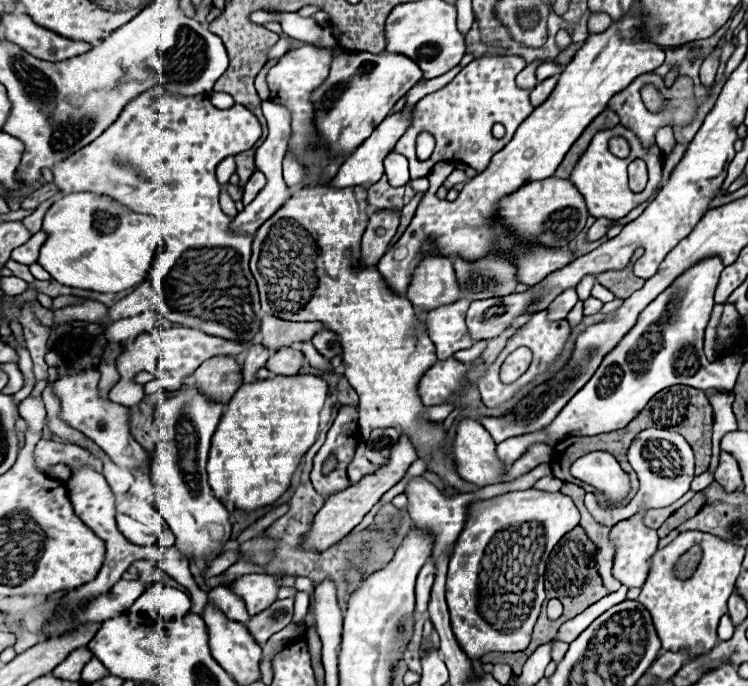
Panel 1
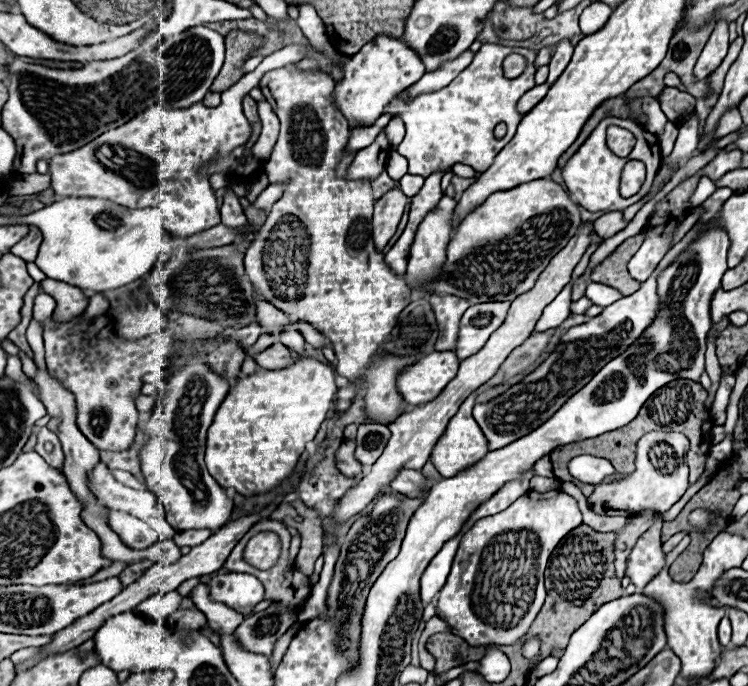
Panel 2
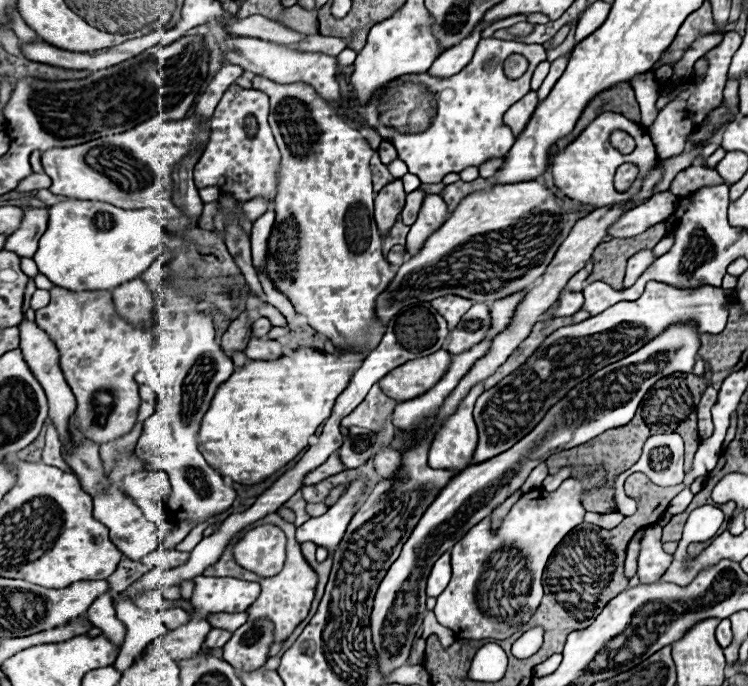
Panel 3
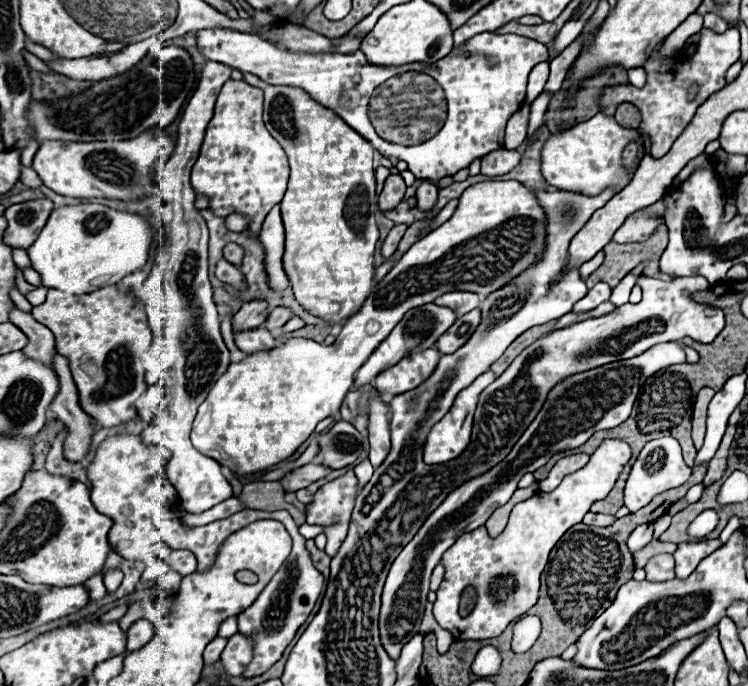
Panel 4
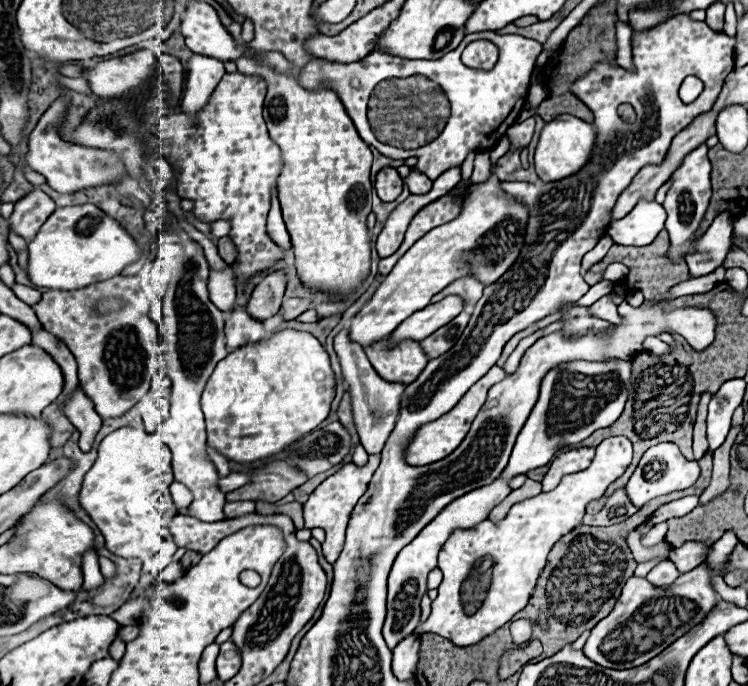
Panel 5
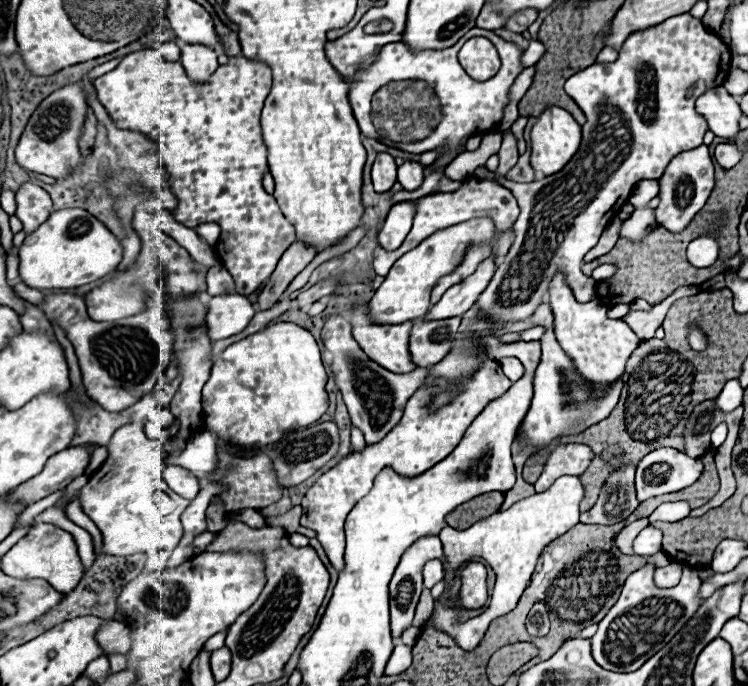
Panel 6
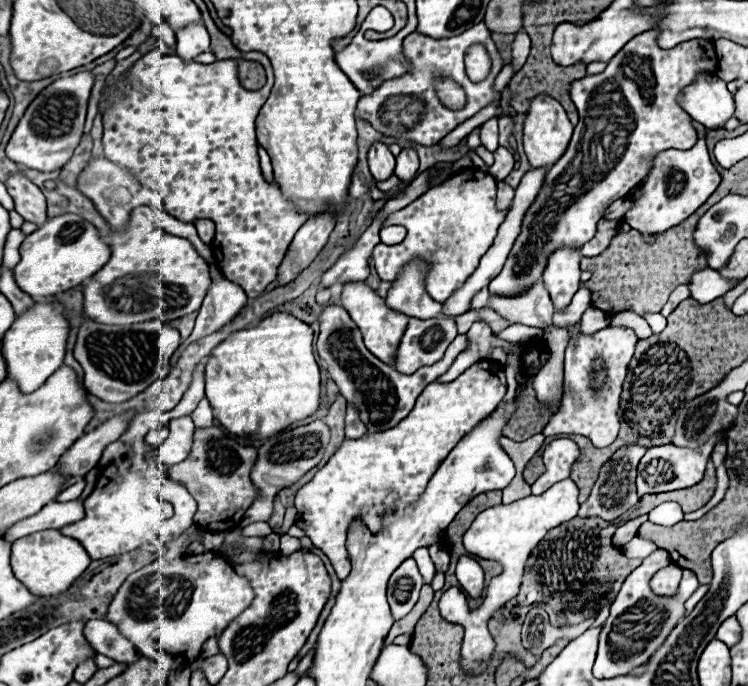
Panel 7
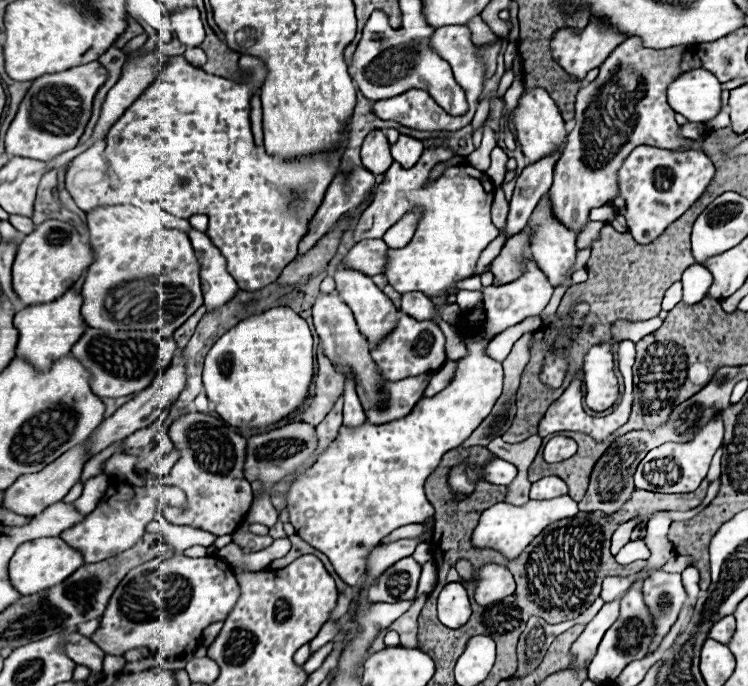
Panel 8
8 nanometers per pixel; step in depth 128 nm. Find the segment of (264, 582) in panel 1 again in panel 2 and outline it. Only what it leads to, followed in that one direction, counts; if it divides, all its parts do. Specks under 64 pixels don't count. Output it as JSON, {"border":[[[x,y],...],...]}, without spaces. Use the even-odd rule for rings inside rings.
{"border":[[[230,572],[210,580],[210,596],[250,616],[254,606],[264,600],[264,586],[252,574]]]}

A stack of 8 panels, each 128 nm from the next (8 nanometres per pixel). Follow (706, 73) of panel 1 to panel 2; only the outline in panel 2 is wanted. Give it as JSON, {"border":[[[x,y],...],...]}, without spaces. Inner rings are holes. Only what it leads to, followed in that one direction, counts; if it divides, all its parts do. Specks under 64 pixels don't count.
{"border":[[[716,20],[716,28],[696,62],[694,74],[700,78],[710,76],[722,64],[722,60],[728,52],[728,44],[730,44],[728,42],[728,24],[724,20]]]}

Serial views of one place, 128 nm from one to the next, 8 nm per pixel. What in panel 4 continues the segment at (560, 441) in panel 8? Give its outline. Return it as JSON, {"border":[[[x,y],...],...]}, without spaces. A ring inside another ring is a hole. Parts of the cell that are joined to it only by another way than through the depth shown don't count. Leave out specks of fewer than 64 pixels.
{"border":[[[574,454],[574,456],[566,456],[566,458],[558,460],[556,466],[550,470],[548,478],[544,478],[544,480],[538,482],[540,490],[542,490],[542,492],[552,492],[552,490],[562,482],[564,476],[568,476],[568,474],[584,468],[586,462],[588,462],[588,458],[590,458],[588,454]]]}

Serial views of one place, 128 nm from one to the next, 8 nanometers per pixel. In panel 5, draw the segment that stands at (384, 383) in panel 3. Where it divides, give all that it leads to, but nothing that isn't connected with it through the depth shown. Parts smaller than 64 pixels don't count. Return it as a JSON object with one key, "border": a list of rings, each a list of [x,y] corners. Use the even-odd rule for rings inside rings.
{"border":[[[384,338],[368,346],[366,354],[378,376],[388,382],[412,384],[428,364],[428,356],[418,342],[404,342],[388,350],[388,338]]]}

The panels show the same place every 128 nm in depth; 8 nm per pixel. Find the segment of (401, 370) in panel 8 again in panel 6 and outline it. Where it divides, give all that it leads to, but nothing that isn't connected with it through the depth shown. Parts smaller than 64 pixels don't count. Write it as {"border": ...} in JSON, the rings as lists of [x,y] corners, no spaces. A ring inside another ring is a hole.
{"border":[[[460,316],[448,320],[416,320],[410,336],[410,352],[416,364],[428,368],[442,360],[452,346],[452,340],[458,332]]]}

